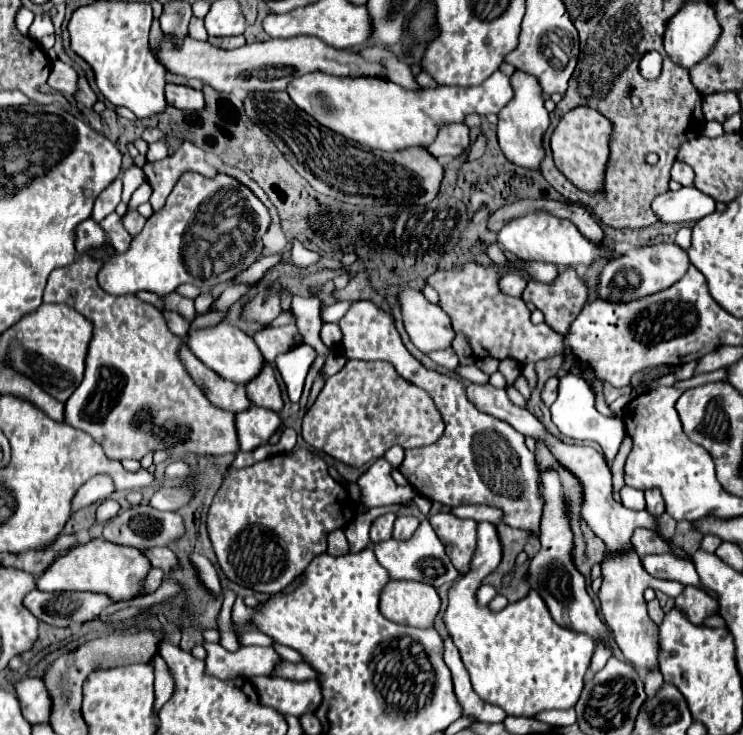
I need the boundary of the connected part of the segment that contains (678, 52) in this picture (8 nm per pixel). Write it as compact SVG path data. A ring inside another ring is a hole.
M686 1L682 5L682 9L676 13L676 17L672 17L666 25L664 49L676 65L690 69L692 65L702 61L712 51L712 47L718 41L718 35L720 35L720 25L716 21L712 5L708 5L704 1Z

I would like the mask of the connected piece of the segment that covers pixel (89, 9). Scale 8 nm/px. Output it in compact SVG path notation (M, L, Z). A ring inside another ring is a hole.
M94 1L90 5L78 7L68 23L72 49L94 69L96 85L102 91L102 95L114 105L128 107L138 119L148 119L156 113L162 113L168 105L164 99L166 69L154 59L148 45L150 25L152 25L152 7L146 1Z

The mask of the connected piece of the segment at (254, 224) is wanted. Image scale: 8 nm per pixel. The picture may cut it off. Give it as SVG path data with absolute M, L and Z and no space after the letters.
M184 173L164 209L154 213L144 229L132 237L128 251L116 253L100 267L100 287L110 295L152 291L160 297L176 291L182 283L210 289L234 279L262 255L262 235L268 225L268 209L236 179L228 175L206 179L198 173Z

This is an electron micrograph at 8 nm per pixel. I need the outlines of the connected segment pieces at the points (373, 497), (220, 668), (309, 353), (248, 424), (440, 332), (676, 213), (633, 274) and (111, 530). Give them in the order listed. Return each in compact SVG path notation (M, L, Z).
M378 459L370 465L370 469L358 479L358 487L362 493L360 505L380 507L380 505L402 505L412 501L416 491L412 487L400 487L392 479L392 465L386 459Z
M206 643L206 651L208 651L208 657L205 659L206 673L221 680L270 675L276 661L280 659L272 647L240 647L236 652L229 652L219 643Z
M300 343L294 349L290 349L288 353L282 353L276 357L276 367L282 375L286 393L292 403L300 401L304 379L306 379L306 373L314 359L316 359L316 351L314 351L314 347L310 347L306 343Z
M250 405L246 411L236 413L234 421L236 421L240 451L252 451L254 447L266 445L268 439L282 425L278 413L272 413L270 409L260 409L256 405Z
M404 287L398 293L398 303L402 309L404 329L420 351L428 353L452 345L454 331L450 317L438 305L430 303L420 291L410 287Z
M694 187L662 193L652 201L652 211L662 223L688 223L698 221L716 211L714 199Z
M656 243L656 245L644 245L634 251L628 251L620 257L614 257L608 261L600 275L600 291L598 295L608 301L632 301L640 299L652 293L658 293L662 289L668 289L674 285L690 267L688 255L684 249L680 249L676 243Z
M138 505L112 517L104 525L102 535L106 541L142 549L142 547L166 547L182 533L184 521L178 513L156 511L148 505Z

